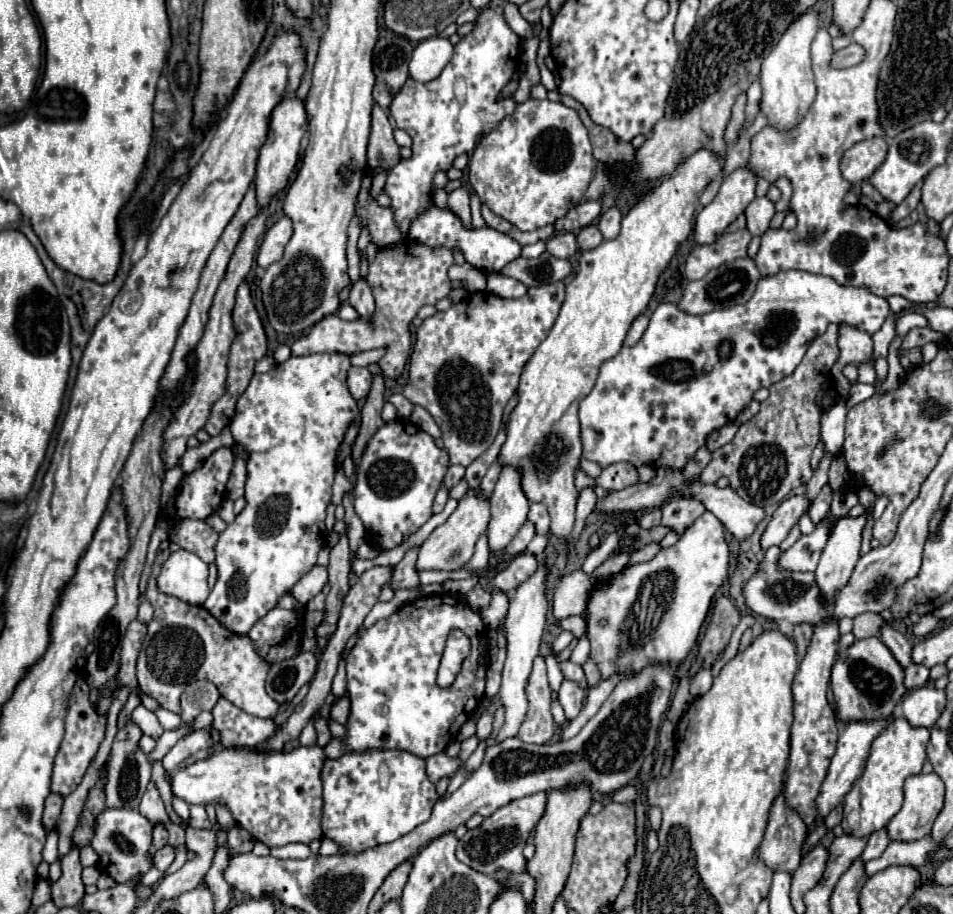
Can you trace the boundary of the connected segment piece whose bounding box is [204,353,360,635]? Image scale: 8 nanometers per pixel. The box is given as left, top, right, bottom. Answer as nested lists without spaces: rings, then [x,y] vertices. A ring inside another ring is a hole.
[[[316,353],[316,355],[308,355],[308,357],[290,357],[288,361],[276,365],[272,371],[268,373],[256,373],[248,385],[248,389],[244,391],[244,395],[238,399],[236,403],[236,413],[230,421],[230,431],[236,439],[236,443],[240,447],[244,447],[244,451],[248,453],[248,459],[246,459],[246,467],[248,467],[248,481],[246,481],[246,493],[244,493],[244,499],[246,499],[246,507],[242,509],[242,513],[234,519],[234,523],[230,523],[222,533],[220,533],[220,539],[216,543],[216,567],[218,567],[218,581],[214,585],[214,589],[210,591],[210,597],[206,599],[204,607],[232,633],[236,635],[244,635],[250,631],[250,627],[262,617],[266,615],[270,609],[276,607],[278,599],[282,595],[286,595],[292,585],[304,575],[308,573],[314,565],[316,565],[316,557],[318,557],[318,551],[326,545],[326,537],[328,537],[328,531],[326,531],[326,525],[324,525],[324,519],[326,519],[326,505],[330,503],[332,499],[332,483],[334,483],[334,473],[336,473],[336,449],[340,447],[342,439],[344,439],[344,433],[348,431],[350,423],[356,419],[356,415],[360,413],[358,409],[358,401],[350,395],[348,387],[346,387],[346,373],[350,369],[350,357],[348,355],[340,355],[340,353]]]

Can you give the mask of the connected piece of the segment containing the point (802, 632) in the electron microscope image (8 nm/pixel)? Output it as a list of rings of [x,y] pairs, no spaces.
[[[804,623],[804,625],[796,625],[794,631],[792,631],[792,639],[796,643],[796,653],[798,657],[804,657],[806,655],[806,647],[812,639],[812,625]]]

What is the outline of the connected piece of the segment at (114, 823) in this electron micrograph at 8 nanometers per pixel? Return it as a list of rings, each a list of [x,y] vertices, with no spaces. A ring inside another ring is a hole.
[[[104,809],[96,815],[94,837],[90,847],[98,853],[98,871],[110,875],[118,883],[126,883],[136,873],[146,873],[152,867],[148,847],[152,843],[152,823],[132,809]]]

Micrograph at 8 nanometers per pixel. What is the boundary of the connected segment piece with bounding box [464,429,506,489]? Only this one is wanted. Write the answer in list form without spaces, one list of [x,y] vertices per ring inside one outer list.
[[[504,429],[496,435],[494,443],[488,447],[488,451],[484,451],[476,461],[472,461],[468,467],[466,467],[465,480],[468,481],[468,489],[476,489],[480,485],[480,479],[486,475],[488,467],[492,461],[496,461],[498,453],[500,453],[500,447],[502,443],[506,441],[506,435],[504,435]]]

